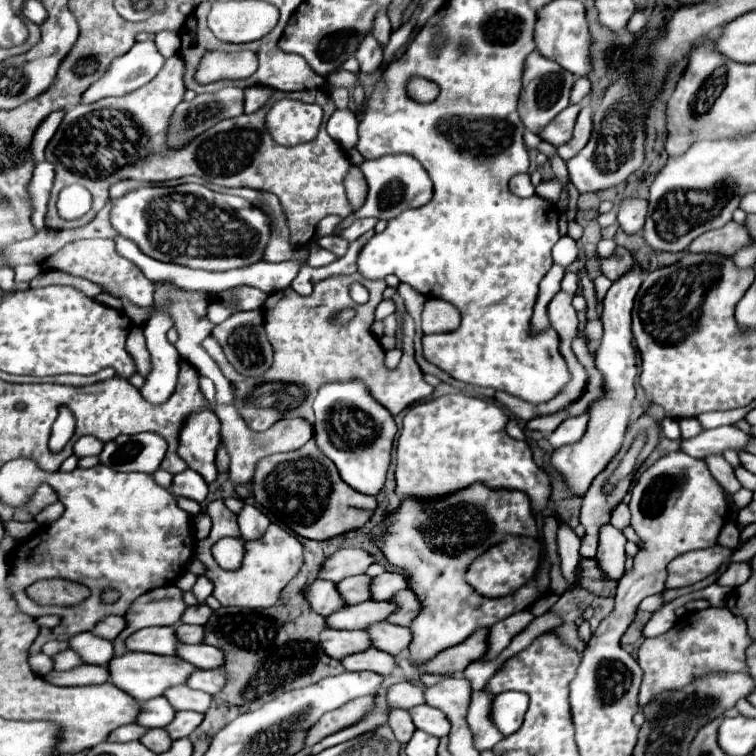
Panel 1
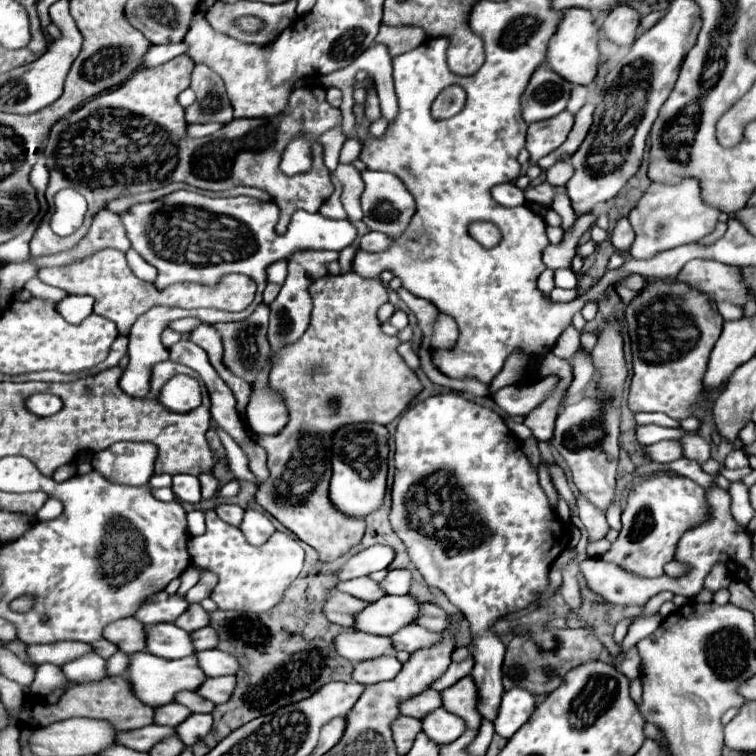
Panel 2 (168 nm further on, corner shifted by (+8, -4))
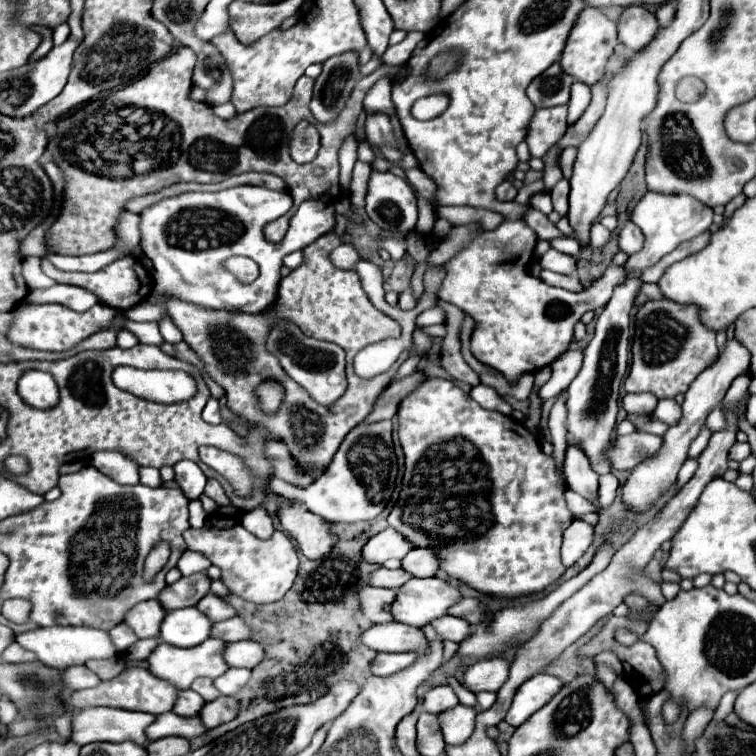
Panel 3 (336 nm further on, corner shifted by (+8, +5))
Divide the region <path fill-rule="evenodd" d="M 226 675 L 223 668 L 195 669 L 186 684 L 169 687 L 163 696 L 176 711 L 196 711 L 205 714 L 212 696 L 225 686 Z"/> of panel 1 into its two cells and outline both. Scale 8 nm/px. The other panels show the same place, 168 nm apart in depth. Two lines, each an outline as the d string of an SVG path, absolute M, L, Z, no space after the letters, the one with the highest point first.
M221 667L216 669L195 669L186 682L190 689L196 689L211 696L219 693L225 683L226 675Z
M187 684L169 687L163 696L176 711L196 711L205 714L211 704L212 696L196 689L190 689Z

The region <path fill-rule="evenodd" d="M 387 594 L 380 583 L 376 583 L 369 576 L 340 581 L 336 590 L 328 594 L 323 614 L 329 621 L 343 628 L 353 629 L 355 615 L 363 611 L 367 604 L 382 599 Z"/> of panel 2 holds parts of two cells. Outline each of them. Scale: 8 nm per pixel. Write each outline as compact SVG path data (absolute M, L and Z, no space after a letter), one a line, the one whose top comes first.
M369 576L340 581L336 590L344 591L355 598L362 599L363 602L368 602L368 604L382 599L388 594L381 588L380 583L376 583Z
M334 590L328 594L324 603L323 614L329 621L343 626L346 629L353 629L355 615L367 607L368 602L355 598L344 591Z

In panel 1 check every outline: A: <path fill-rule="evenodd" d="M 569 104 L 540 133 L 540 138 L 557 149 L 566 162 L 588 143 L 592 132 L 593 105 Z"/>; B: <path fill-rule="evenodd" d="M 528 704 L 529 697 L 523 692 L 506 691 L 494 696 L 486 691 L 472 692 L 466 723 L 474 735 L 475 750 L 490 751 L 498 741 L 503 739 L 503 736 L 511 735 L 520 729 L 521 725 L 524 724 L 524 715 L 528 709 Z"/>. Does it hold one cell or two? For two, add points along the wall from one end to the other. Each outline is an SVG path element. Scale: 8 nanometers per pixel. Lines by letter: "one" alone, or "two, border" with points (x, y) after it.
A: two, border (582, 105), (574, 122), (570, 138), (556, 147)
B: two, border (493, 696), (490, 704), (489, 718), (494, 726), (504, 735)

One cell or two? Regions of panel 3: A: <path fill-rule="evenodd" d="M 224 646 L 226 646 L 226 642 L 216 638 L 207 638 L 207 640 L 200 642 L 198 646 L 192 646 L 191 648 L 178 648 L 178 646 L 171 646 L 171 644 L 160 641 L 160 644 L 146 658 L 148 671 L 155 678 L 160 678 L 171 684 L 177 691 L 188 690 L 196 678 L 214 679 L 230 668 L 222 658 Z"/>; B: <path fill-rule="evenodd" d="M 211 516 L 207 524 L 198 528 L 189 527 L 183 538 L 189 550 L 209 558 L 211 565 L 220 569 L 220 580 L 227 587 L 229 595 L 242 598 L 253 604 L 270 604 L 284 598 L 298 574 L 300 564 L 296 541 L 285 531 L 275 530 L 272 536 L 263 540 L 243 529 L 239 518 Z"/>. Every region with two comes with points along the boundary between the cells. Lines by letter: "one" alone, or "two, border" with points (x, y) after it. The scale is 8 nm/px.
A: one
B: one

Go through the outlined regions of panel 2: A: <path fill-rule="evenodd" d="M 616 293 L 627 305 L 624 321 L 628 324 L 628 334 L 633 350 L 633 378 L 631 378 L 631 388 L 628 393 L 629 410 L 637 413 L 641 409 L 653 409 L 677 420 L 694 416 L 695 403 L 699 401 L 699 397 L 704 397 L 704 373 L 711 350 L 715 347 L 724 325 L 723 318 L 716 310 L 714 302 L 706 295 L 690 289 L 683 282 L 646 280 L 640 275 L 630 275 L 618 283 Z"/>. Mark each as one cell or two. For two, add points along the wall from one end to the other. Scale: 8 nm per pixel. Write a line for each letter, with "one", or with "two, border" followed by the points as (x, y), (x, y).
A: two, border (648, 280), (647, 284), (627, 305)

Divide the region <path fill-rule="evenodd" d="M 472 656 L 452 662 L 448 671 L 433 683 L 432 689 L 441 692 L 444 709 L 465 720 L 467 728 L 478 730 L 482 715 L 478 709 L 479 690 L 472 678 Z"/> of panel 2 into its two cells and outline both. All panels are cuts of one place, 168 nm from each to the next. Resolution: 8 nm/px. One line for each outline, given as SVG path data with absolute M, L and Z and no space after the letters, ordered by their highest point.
M472 656L460 662L452 662L449 665L448 671L439 678L439 680L433 683L432 689L435 689L439 692L444 691L445 688L454 685L465 675L470 675L474 667L474 662Z
M465 675L441 692L444 709L465 720L467 728L478 730L482 715L478 709L479 690L472 675Z

